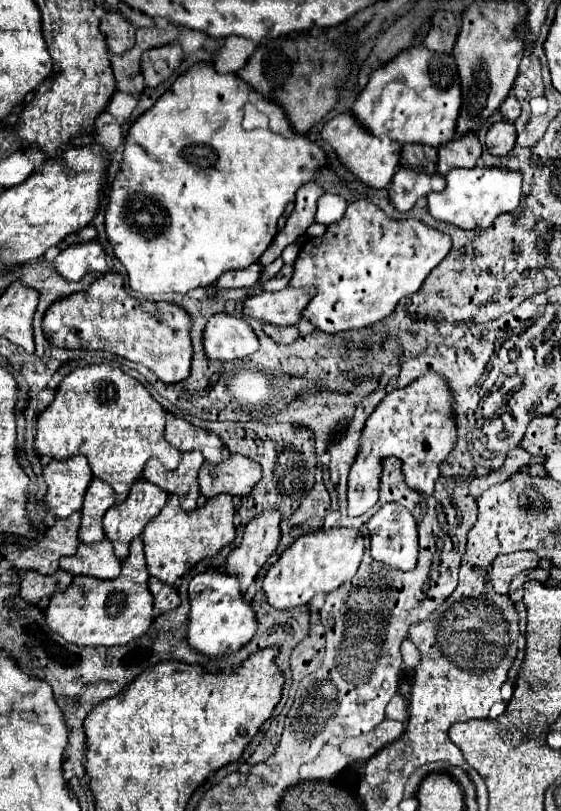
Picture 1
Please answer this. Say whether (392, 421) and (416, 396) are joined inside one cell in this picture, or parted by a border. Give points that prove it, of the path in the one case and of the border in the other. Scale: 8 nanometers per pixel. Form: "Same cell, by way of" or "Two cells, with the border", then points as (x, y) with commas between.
Same cell, by way of (402, 418), (404, 408)

